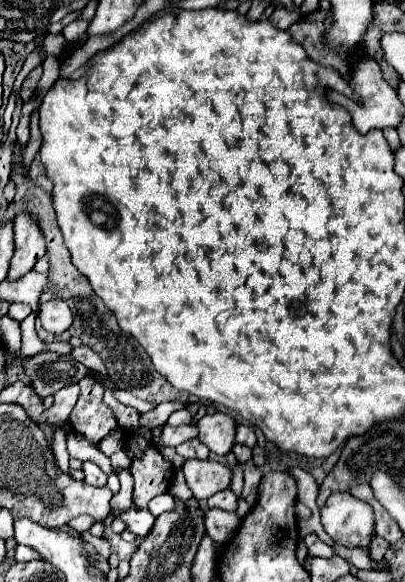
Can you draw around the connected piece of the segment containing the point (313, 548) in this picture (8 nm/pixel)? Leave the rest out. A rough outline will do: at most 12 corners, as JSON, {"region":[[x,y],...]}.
{"region":[[314,534],[306,536],[308,558],[332,558],[332,548]]}

